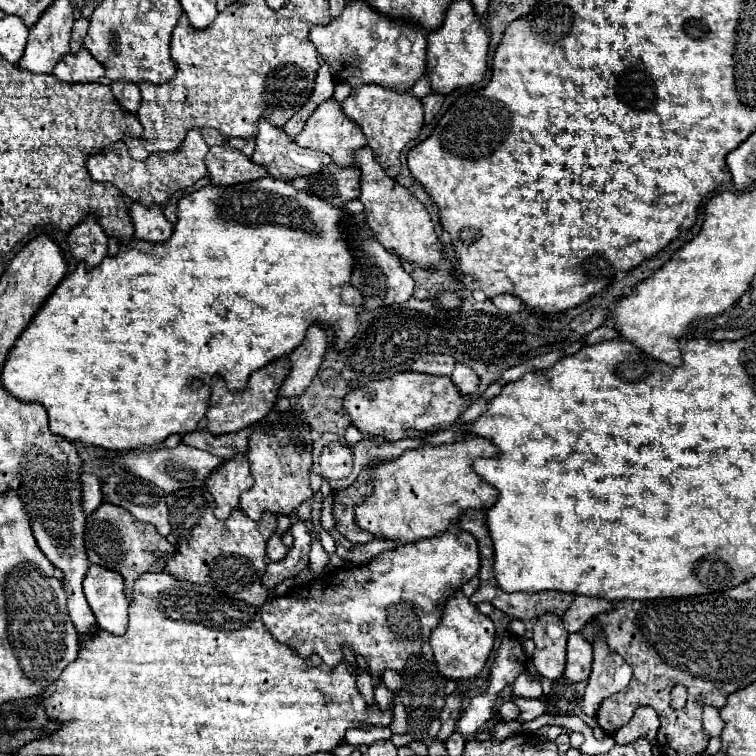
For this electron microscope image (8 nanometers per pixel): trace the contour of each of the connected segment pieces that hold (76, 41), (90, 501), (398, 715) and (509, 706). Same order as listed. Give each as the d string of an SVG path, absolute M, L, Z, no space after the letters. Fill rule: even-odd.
M76 20L76 22L74 22L74 28L72 28L72 44L70 44L70 46L72 46L72 50L70 50L72 54L80 52L86 32L88 32L88 22L86 22L86 20Z
M82 472L80 474L80 484L82 484L82 510L84 510L84 514L92 514L102 504L100 480L92 474Z
M394 692L395 696L395 706L393 708L394 719L390 726L393 734L406 734L409 728L407 722L407 712L404 705L401 703L398 692Z
M510 700L510 702L504 702L504 704L502 704L502 708L500 708L498 714L500 714L504 720L518 720L520 710L518 710L518 706Z

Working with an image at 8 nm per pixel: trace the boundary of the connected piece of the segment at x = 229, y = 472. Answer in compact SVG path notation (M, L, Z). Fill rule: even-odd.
M234 456L224 462L220 472L214 472L208 478L208 492L214 496L216 502L216 518L226 520L232 510L238 508L240 494L250 490L254 484L246 456Z

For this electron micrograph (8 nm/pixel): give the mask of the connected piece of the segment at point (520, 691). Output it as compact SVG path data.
M524 672L524 674L520 674L514 680L512 694L516 694L516 696L528 696L528 698L540 698L542 696L542 684L530 672Z

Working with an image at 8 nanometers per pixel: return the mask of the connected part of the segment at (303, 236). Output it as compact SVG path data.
M272 176L260 178L248 184L236 184L232 188L212 188L204 186L188 196L184 196L178 204L178 224L174 226L174 234L164 244L150 244L144 240L132 240L130 246L120 246L116 256L106 256L100 266L92 268L92 272L84 272L84 268L76 268L68 274L60 286L52 292L34 320L28 324L26 332L16 340L14 348L8 354L8 360L2 370L4 388L26 402L38 402L48 410L50 430L54 434L62 434L70 442L82 442L86 446L94 446L106 452L128 452L142 446L158 446L170 434L188 434L196 430L198 422L204 418L208 410L210 398L210 380L212 376L222 376L226 386L232 392L242 392L248 384L248 378L258 368L292 354L292 350L304 340L304 334L310 326L320 326L324 330L334 332L336 350L344 350L348 340L352 340L358 332L358 308L364 304L360 290L350 284L354 256L344 238L346 220L352 216L338 206L324 202L322 198L300 192L292 184L284 180L276 180Z

